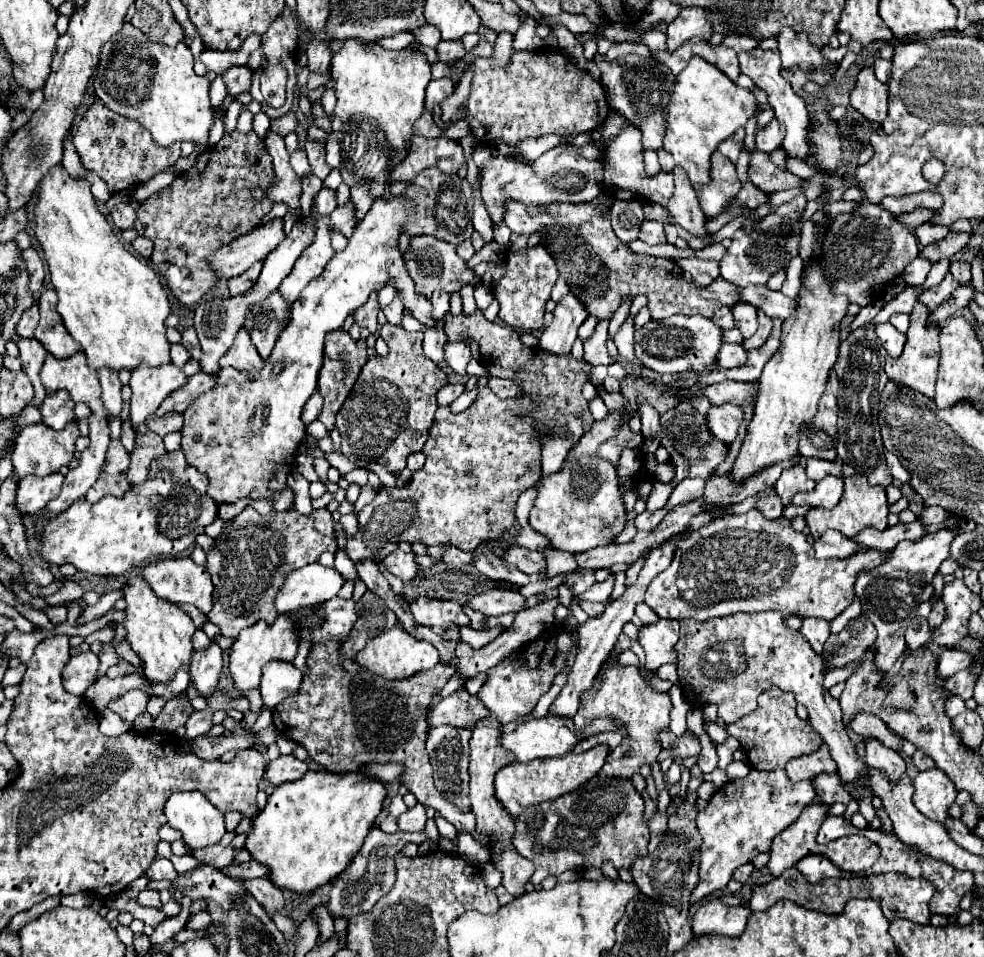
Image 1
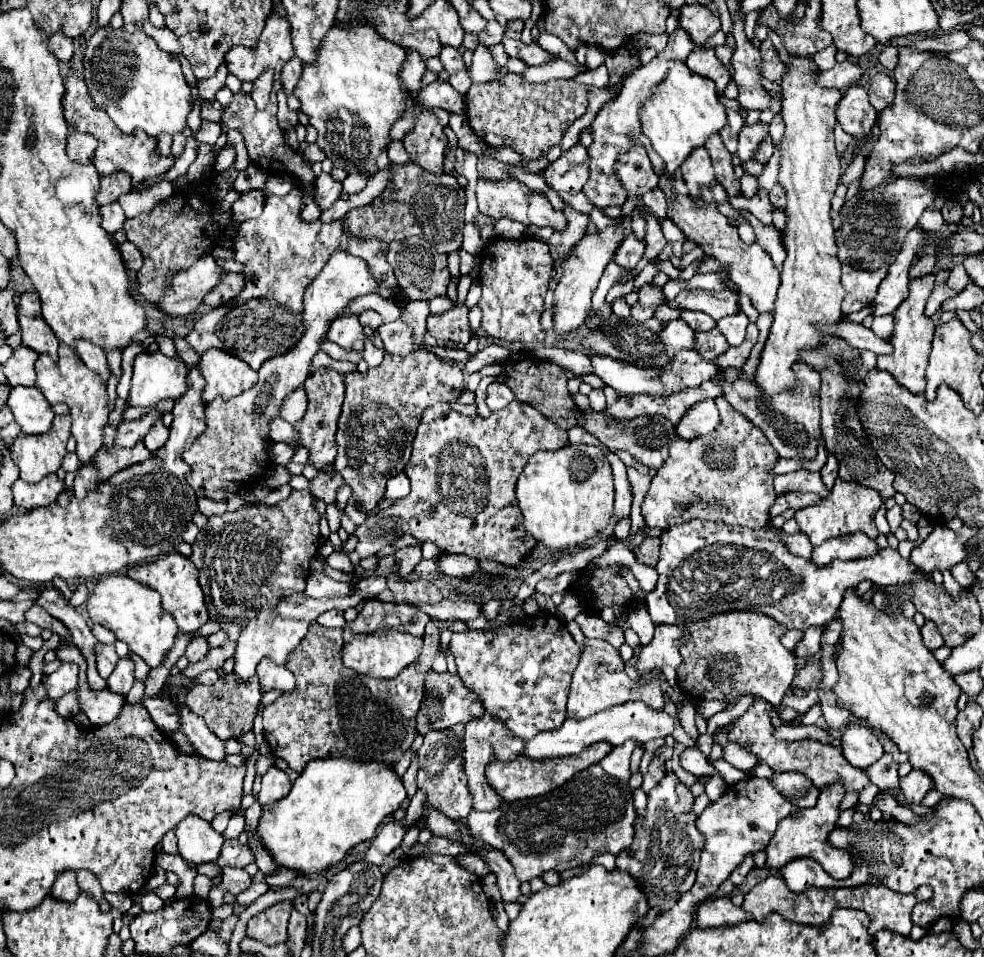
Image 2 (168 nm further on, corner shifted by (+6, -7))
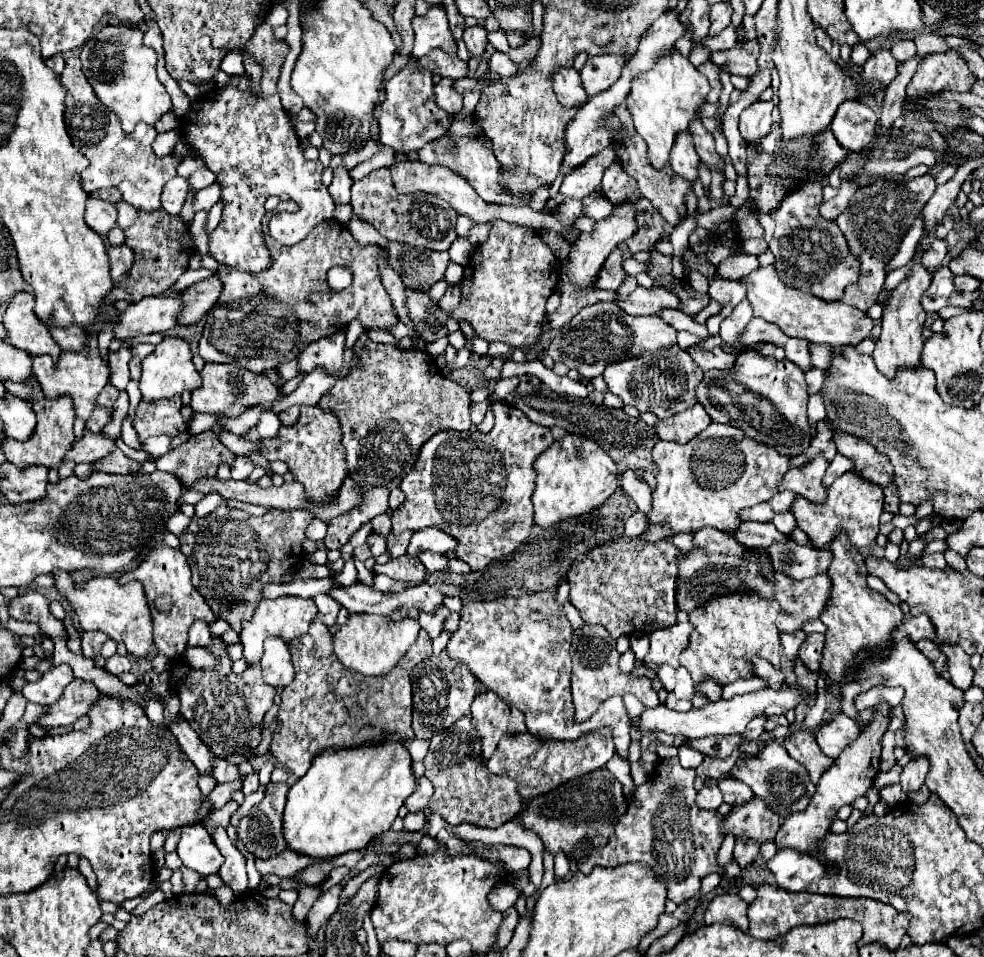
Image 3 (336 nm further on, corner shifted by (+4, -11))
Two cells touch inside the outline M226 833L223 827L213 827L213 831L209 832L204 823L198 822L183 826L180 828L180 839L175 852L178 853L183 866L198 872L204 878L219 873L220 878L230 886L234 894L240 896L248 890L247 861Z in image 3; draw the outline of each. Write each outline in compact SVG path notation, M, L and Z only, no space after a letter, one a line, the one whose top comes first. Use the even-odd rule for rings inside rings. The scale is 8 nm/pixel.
M197 822L181 827L175 852L183 866L198 872L204 878L210 874L218 874L224 863L224 857L216 848L204 823Z
M213 827L213 831L210 833L216 848L224 857L224 863L219 871L220 878L230 886L236 896L240 896L240 894L248 890L246 858L228 838L225 828Z

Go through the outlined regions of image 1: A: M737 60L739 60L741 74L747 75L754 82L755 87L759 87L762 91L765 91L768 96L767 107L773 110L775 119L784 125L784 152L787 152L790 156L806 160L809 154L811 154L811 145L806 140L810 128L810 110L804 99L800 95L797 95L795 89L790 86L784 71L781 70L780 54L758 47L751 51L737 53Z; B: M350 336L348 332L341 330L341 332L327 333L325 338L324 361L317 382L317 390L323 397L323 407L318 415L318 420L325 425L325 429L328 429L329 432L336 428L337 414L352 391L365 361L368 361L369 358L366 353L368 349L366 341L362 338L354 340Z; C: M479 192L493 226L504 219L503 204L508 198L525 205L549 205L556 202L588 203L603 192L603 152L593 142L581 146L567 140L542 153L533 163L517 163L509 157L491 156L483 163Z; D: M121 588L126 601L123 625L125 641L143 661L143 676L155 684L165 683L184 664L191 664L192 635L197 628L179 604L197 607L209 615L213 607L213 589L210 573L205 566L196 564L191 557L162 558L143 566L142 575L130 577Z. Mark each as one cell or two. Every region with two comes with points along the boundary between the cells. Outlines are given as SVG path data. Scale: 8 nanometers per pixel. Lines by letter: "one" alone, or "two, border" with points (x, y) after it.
A: one
B: one
C: one
D: two, border (141, 576), (158, 596), (178, 604)

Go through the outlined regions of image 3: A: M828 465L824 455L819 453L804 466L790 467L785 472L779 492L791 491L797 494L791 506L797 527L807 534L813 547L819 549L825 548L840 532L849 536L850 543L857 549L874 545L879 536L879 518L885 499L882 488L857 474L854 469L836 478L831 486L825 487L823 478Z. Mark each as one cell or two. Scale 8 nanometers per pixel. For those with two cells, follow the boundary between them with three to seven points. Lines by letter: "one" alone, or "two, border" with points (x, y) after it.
A: two, border (827, 487), (825, 497), (820, 503), (815, 503), (802, 495), (797, 496)

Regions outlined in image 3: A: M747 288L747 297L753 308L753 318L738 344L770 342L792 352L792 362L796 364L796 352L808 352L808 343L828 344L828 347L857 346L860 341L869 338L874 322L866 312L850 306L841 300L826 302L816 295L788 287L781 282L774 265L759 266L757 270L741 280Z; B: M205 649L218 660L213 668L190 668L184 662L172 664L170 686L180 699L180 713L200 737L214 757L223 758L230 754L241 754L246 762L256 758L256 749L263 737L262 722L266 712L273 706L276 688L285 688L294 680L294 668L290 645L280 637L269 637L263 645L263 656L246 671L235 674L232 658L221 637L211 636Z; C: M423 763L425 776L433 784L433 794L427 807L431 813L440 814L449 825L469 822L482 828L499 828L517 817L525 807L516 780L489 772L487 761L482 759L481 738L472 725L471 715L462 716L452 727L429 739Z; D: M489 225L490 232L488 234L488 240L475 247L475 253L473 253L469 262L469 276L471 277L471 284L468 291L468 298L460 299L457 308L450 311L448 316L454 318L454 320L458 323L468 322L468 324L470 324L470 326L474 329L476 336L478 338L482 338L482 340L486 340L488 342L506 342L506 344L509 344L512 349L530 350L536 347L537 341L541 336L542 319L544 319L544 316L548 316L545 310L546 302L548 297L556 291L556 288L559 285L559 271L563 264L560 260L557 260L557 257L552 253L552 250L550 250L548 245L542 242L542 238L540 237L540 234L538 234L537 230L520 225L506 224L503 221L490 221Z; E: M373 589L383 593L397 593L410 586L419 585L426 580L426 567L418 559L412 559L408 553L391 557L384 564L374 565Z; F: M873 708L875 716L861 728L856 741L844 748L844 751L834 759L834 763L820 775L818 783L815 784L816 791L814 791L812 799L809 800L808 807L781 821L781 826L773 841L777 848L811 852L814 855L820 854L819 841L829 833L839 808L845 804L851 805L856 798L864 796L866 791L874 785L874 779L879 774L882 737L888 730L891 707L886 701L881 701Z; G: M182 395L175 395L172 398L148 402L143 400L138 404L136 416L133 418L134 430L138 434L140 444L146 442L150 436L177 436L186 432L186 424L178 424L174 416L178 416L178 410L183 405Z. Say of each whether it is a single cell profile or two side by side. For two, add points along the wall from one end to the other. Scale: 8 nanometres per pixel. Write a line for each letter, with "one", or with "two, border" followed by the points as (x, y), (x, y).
A: two, border (753, 317), (757, 316), (765, 319), (773, 323), (785, 334), (802, 338), (809, 342)
B: two, border (259, 662), (263, 680), (275, 688)
C: one
D: one
E: two, border (375, 575), (378, 573), (385, 574), (410, 585)
F: one
G: one

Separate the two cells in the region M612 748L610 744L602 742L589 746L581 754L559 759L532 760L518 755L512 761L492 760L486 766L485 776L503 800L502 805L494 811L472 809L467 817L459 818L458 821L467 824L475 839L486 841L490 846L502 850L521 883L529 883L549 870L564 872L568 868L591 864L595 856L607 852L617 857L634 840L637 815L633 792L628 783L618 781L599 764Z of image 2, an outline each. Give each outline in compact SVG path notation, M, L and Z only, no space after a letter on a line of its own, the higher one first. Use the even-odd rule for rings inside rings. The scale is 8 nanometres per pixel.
M594 744L582 751L581 754L565 756L559 759L532 760L526 756L518 755L512 761L492 760L487 764L485 776L487 782L498 793L503 802L515 802L529 798L536 798L548 792L553 792L555 788L566 784L574 776L578 775L585 768L590 768L594 764L600 763L604 756L612 750L610 744Z
M598 763L583 769L566 784L555 788L553 792L536 798L503 802L500 808L494 811L472 809L467 817L459 818L458 821L467 824L475 839L486 841L490 846L502 850L514 867L518 880L521 883L529 883L533 878L541 877L549 870L564 872L568 868L591 864L595 856L607 852L617 857L623 849L629 848L634 840L637 815L633 804L633 792L628 786L628 783L618 781L608 774Z

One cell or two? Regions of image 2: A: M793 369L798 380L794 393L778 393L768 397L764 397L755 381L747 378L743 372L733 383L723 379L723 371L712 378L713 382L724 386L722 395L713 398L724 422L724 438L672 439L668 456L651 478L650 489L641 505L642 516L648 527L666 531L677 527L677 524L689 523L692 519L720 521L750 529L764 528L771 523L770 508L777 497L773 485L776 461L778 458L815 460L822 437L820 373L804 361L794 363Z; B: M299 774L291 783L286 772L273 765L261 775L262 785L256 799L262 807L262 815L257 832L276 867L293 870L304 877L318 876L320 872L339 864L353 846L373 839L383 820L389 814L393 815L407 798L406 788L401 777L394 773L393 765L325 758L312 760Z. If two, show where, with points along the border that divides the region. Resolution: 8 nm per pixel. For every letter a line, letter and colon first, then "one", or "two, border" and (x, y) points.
A: two, border (723, 395), (736, 410), (745, 415), (762, 432), (779, 457)
B: two, border (292, 783), (287, 794), (262, 807)

